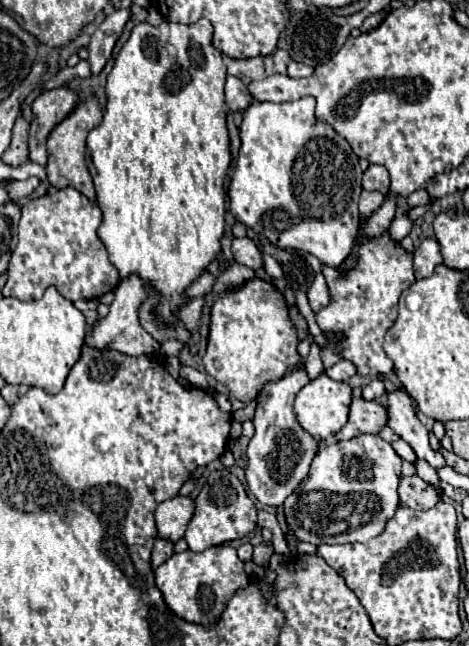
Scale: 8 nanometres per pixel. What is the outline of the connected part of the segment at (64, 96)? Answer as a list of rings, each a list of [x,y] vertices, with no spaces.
[[[54,88],[40,94],[32,104],[32,126],[30,126],[30,144],[28,158],[40,166],[46,166],[46,138],[50,130],[76,106],[76,94],[68,88]]]

